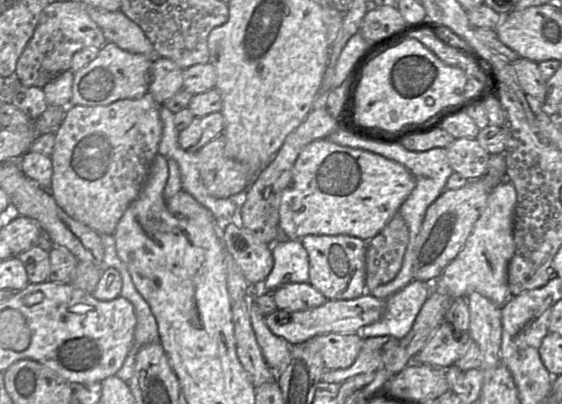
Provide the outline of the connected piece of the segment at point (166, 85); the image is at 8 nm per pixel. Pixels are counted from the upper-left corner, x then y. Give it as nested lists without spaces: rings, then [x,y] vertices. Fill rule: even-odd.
[[[165,57],[153,61],[148,93],[158,104],[164,104],[183,89],[183,71],[174,61]]]

